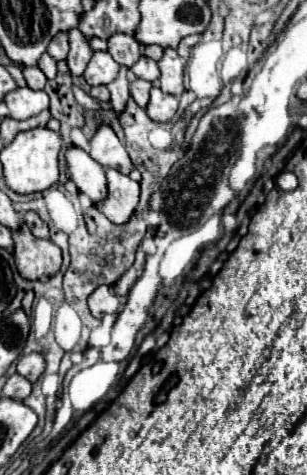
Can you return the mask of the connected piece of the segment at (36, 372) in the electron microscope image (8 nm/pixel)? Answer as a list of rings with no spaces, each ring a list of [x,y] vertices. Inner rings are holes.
[[[28,353],[28,355],[22,355],[20,361],[18,361],[18,367],[16,371],[26,377],[30,383],[36,383],[40,379],[40,375],[44,373],[46,369],[46,361],[40,353]]]

